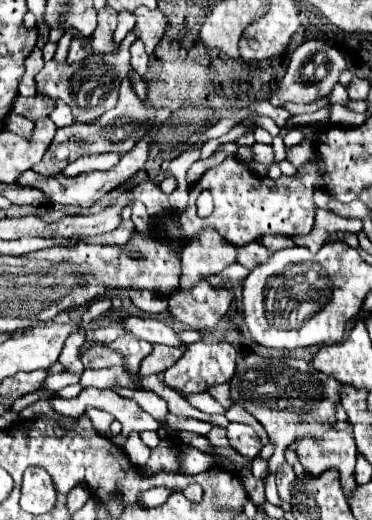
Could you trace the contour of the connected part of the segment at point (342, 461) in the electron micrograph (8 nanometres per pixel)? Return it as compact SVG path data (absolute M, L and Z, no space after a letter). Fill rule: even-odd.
M326 430L322 436L304 434L294 440L296 456L300 464L312 474L318 476L328 468L340 472L342 488L346 494L354 490L354 466L356 466L356 442L350 430Z

